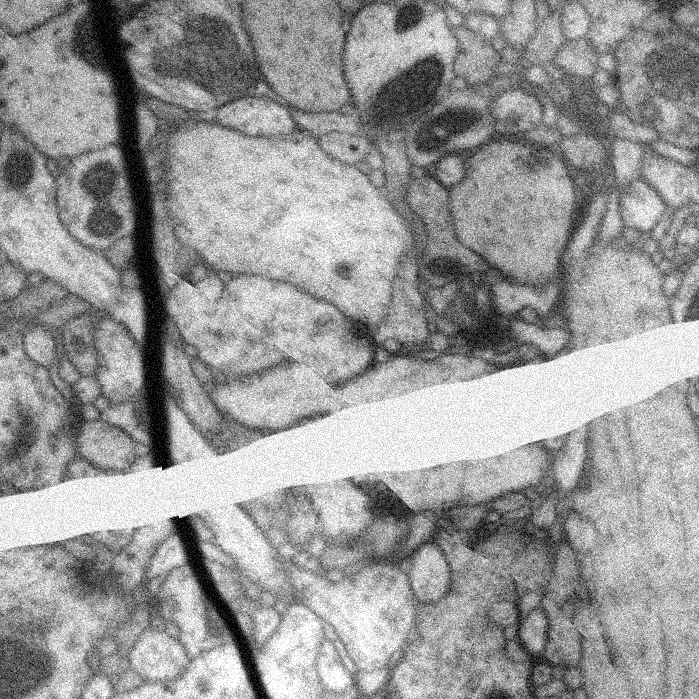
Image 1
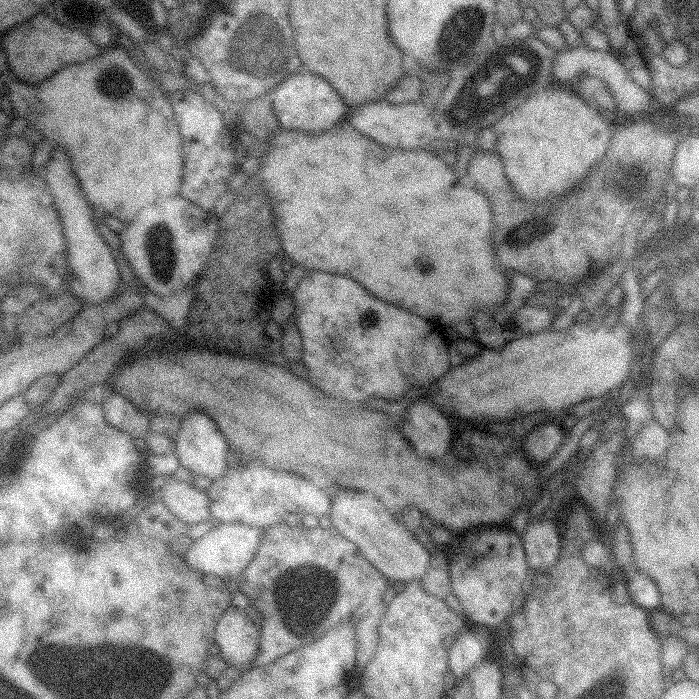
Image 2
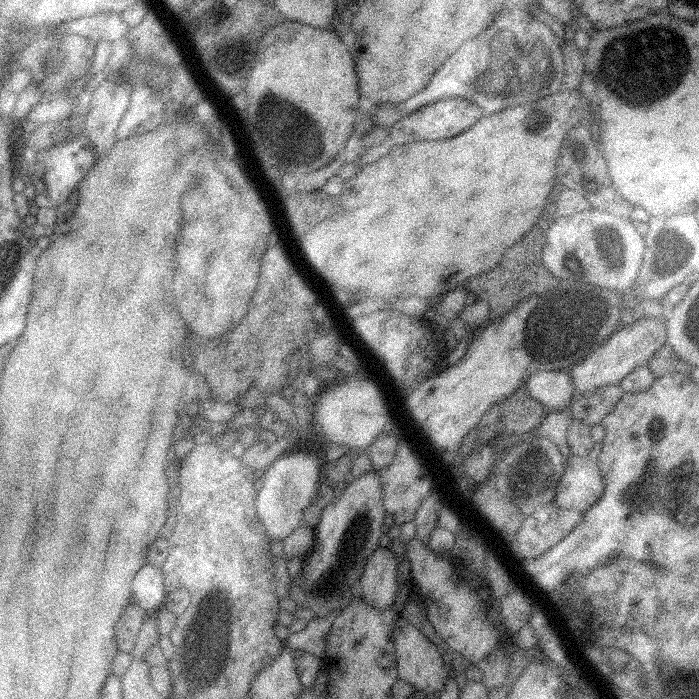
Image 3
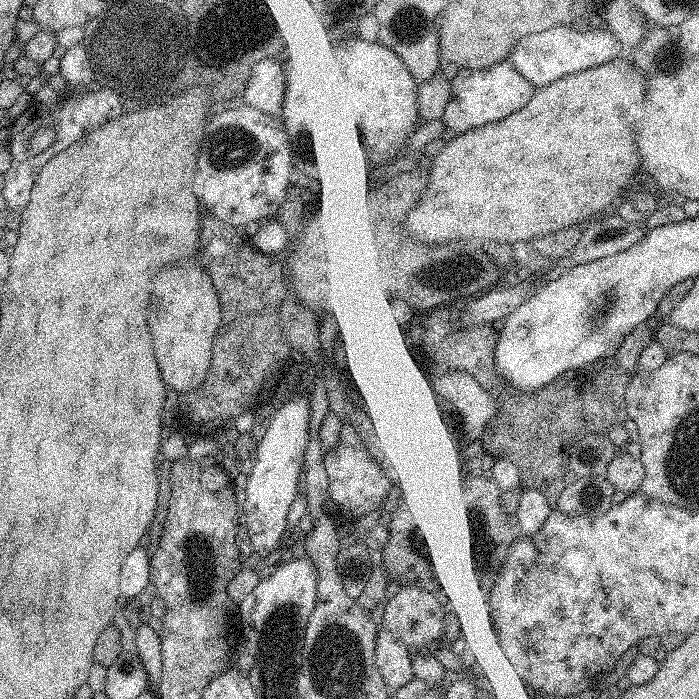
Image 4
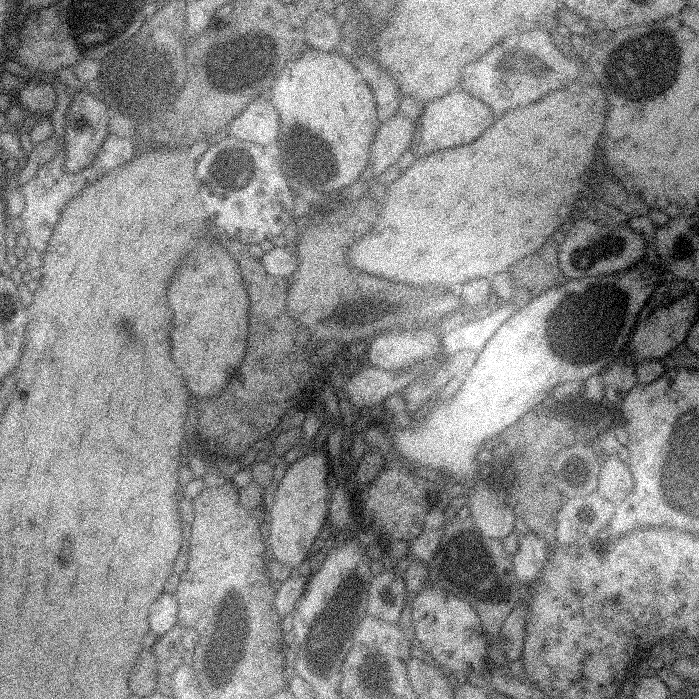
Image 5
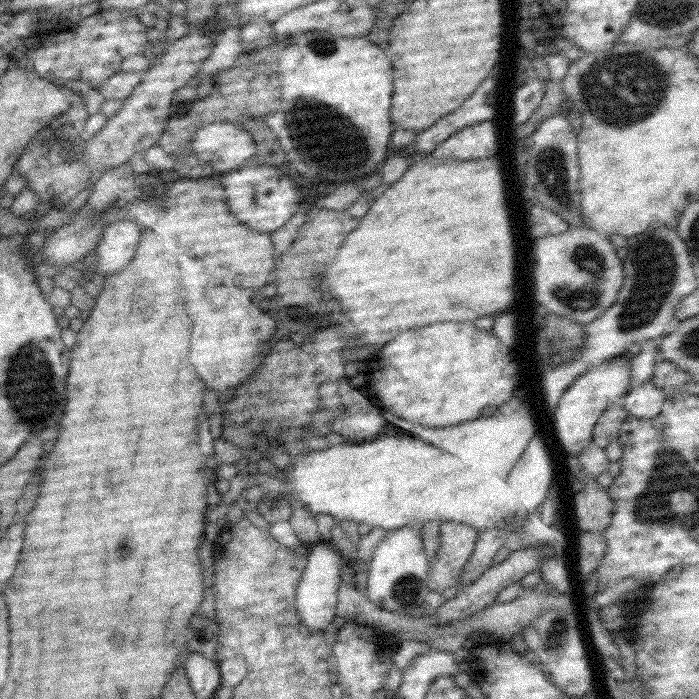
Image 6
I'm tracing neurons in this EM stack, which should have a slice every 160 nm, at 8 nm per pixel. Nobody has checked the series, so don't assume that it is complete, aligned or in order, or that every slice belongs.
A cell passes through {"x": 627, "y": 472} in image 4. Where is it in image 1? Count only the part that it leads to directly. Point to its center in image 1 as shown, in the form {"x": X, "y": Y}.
{"x": 101, "y": 444}

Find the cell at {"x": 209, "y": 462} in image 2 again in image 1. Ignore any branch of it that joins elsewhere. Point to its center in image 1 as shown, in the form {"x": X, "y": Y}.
{"x": 122, "y": 372}

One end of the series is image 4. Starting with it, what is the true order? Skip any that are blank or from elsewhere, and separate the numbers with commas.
4, 5, 3, 6, 1, 2

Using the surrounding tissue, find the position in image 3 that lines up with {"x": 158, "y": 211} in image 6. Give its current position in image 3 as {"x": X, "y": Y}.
{"x": 162, "y": 158}

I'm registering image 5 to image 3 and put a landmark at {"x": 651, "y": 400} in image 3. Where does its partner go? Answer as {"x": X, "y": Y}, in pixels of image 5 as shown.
{"x": 671, "y": 397}

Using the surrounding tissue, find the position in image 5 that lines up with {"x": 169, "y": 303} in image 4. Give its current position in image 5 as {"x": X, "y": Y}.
{"x": 196, "y": 327}

